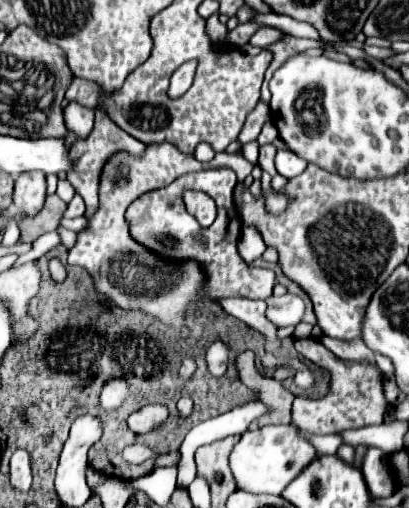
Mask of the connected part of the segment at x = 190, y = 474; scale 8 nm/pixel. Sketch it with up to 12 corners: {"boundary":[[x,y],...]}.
{"boundary":[[247,402],[189,430],[179,452],[177,484],[195,478],[199,446],[241,434],[271,408]]}

